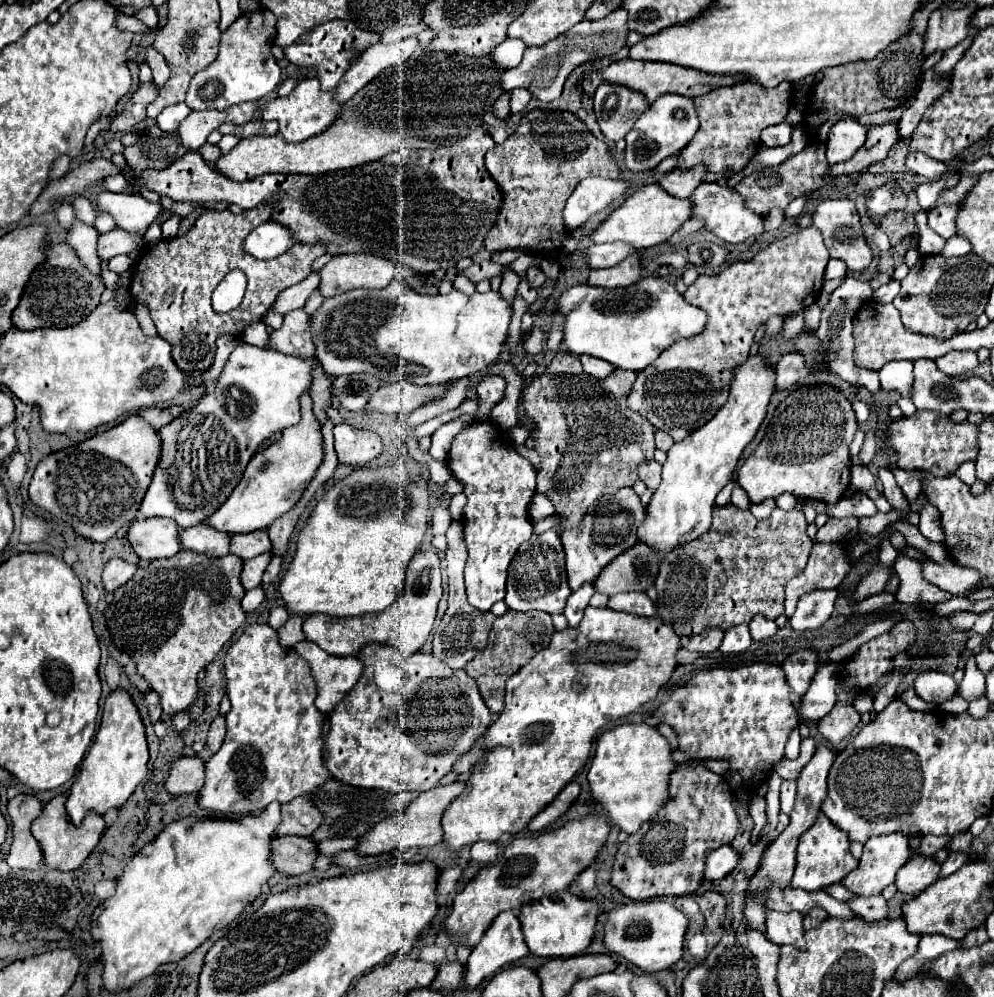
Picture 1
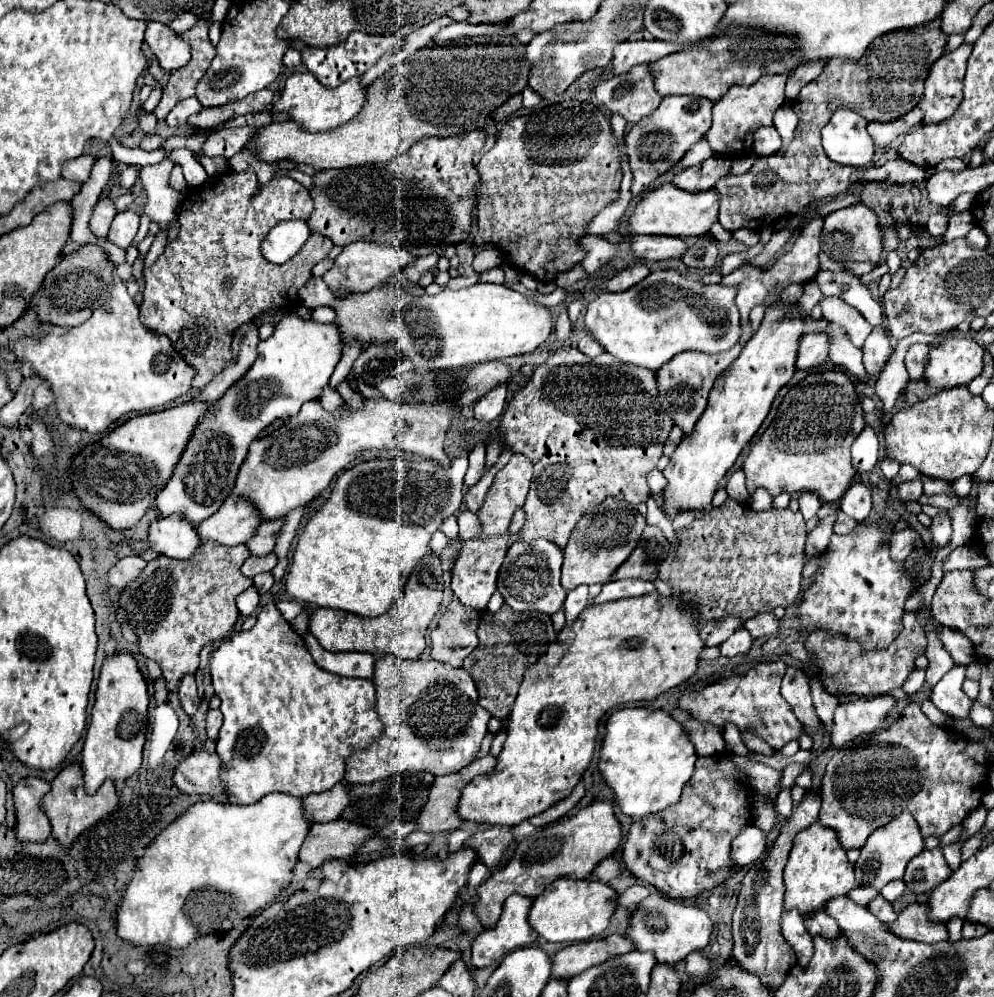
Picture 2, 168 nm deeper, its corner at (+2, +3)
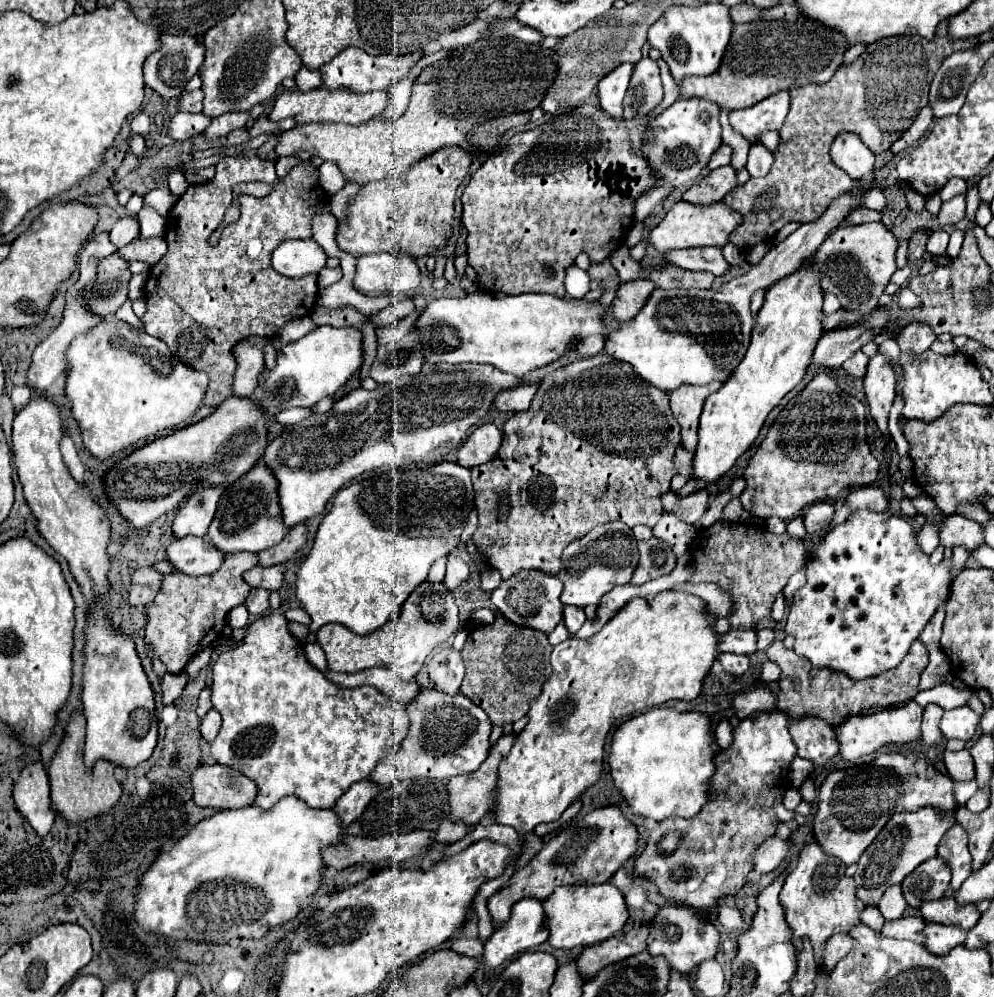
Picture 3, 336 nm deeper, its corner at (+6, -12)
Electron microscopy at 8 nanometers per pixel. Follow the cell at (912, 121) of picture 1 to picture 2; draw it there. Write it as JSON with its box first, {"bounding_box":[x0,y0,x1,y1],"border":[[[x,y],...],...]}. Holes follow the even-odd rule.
{"bounding_box":[919,43,973,125],"border":[[[961,43],[935,61],[925,81],[925,95],[919,107],[925,111],[925,125],[947,119],[963,99],[963,77],[973,45]]]}

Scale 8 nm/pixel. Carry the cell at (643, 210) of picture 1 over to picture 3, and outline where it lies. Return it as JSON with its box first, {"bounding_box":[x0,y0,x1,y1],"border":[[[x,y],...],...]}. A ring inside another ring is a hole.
{"bounding_box":[649,202,741,252],"border":[[[675,202],[673,208],[665,214],[665,218],[649,230],[649,244],[659,252],[675,250],[675,248],[697,248],[697,246],[725,246],[729,234],[739,226],[741,216],[727,208],[723,202],[715,202],[709,206],[695,206],[689,202]]]}

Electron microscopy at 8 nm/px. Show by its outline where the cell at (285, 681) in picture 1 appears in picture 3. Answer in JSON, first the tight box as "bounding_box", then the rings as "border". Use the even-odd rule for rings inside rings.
{"bounding_box":[211,604,409,810],"border":[[[271,604],[271,610],[273,614],[269,616],[261,616],[259,620],[255,620],[247,632],[245,632],[245,644],[233,648],[233,650],[227,650],[227,652],[221,652],[217,656],[217,662],[213,664],[213,682],[211,682],[211,702],[213,702],[213,708],[221,714],[223,718],[223,724],[221,724],[221,730],[217,734],[217,738],[211,742],[211,756],[215,758],[215,762],[223,764],[223,766],[229,766],[229,768],[237,768],[243,776],[251,778],[259,792],[255,796],[255,802],[253,806],[257,808],[263,808],[263,810],[269,810],[275,802],[279,802],[281,798],[285,796],[295,796],[299,800],[303,800],[307,806],[311,808],[331,808],[335,804],[335,800],[347,792],[347,788],[359,780],[365,780],[369,776],[369,772],[377,766],[377,762],[381,758],[385,758],[393,748],[395,744],[401,742],[401,736],[397,738],[391,738],[391,734],[407,734],[407,728],[409,728],[409,718],[407,718],[407,712],[405,712],[405,706],[403,704],[397,704],[393,700],[389,700],[385,694],[377,692],[375,688],[371,686],[359,686],[359,688],[349,688],[349,690],[341,690],[337,688],[333,682],[329,682],[317,668],[313,668],[307,658],[305,658],[305,652],[303,652],[303,644],[291,636],[287,632],[287,620],[285,616],[279,612],[279,604]]]}

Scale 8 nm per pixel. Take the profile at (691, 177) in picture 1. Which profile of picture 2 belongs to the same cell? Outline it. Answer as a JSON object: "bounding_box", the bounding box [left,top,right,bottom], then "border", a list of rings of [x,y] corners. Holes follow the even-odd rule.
{"bounding_box":[673,155,731,191],"border":[[[713,155],[695,167],[679,171],[673,183],[683,191],[707,191],[713,189],[721,177],[729,175],[729,171],[731,171],[731,159],[723,155]]]}

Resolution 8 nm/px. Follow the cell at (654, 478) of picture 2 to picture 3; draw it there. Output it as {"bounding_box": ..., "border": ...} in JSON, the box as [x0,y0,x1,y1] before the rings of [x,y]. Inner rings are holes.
{"bounding_box":[661,490,709,524],"border":[[[697,490],[697,492],[689,494],[687,498],[677,500],[675,492],[665,492],[665,496],[661,498],[661,504],[667,512],[677,514],[683,522],[695,524],[709,508],[709,494],[707,494],[707,490]]]}

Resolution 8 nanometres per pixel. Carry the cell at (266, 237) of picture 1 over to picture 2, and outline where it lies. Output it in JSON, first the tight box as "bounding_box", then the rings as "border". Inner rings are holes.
{"bounding_box":[263,221,311,263],"border":[[[281,221],[263,239],[263,257],[271,263],[287,263],[305,245],[311,231],[305,221]]]}

